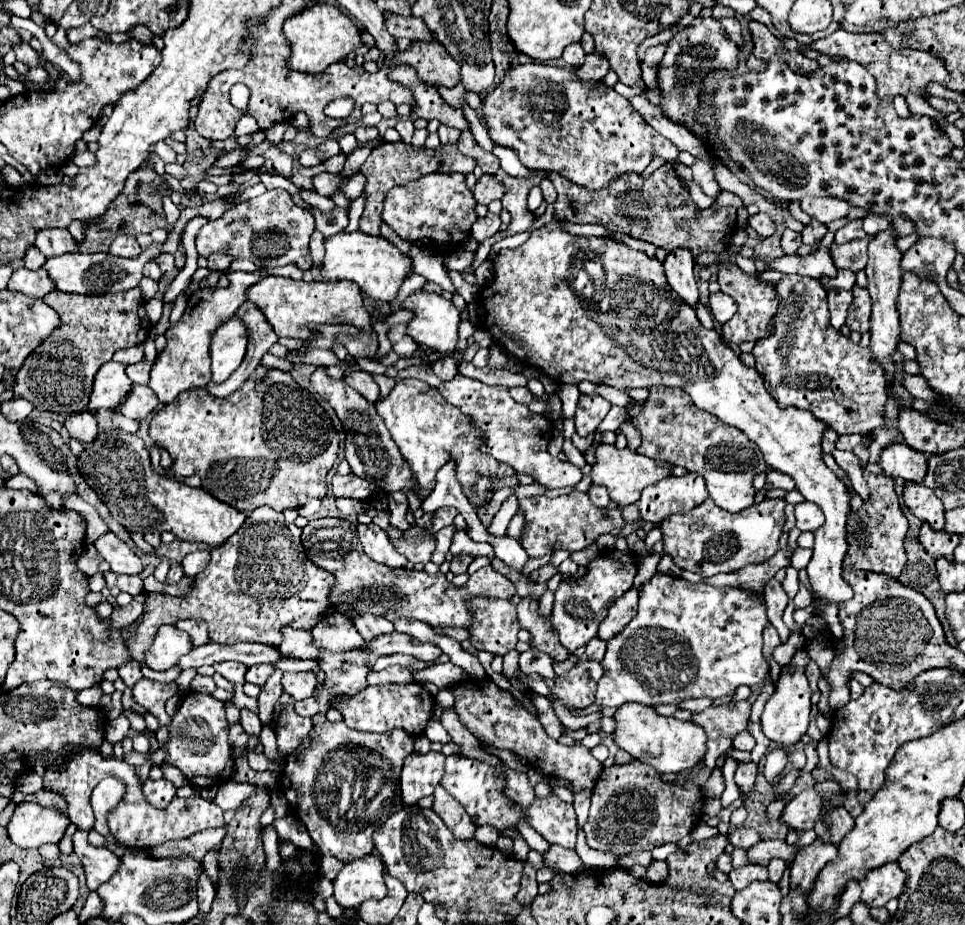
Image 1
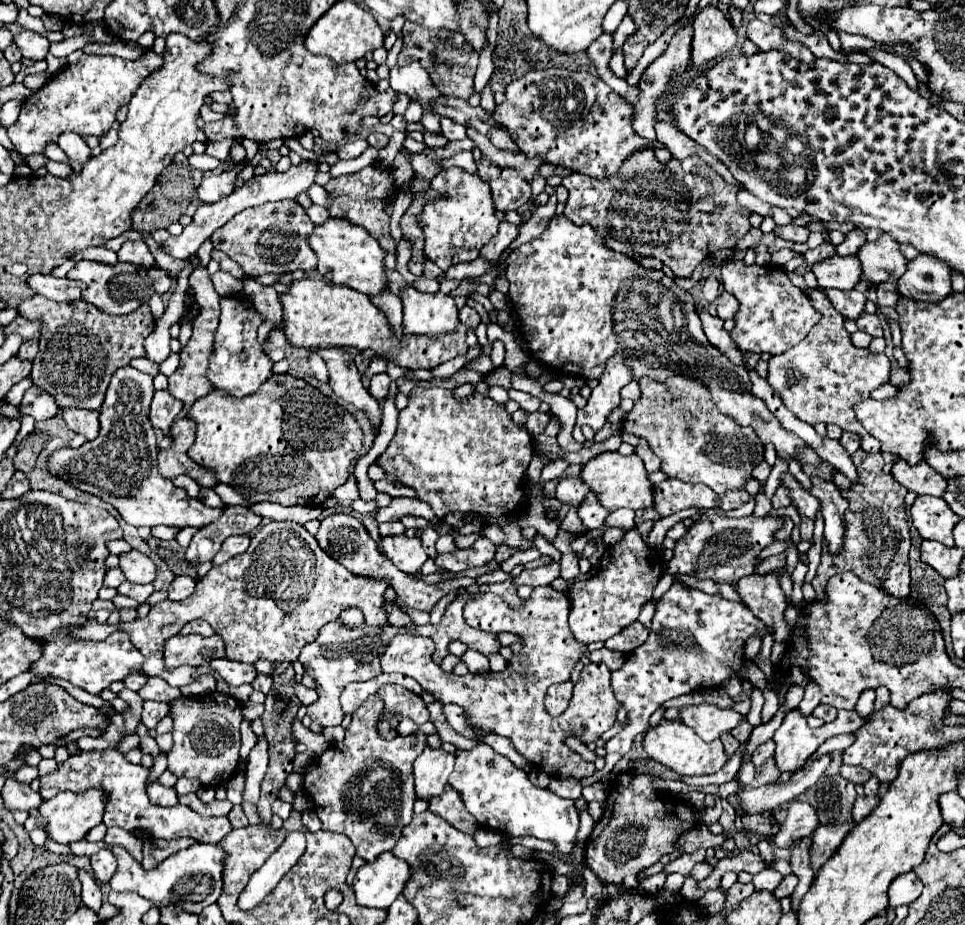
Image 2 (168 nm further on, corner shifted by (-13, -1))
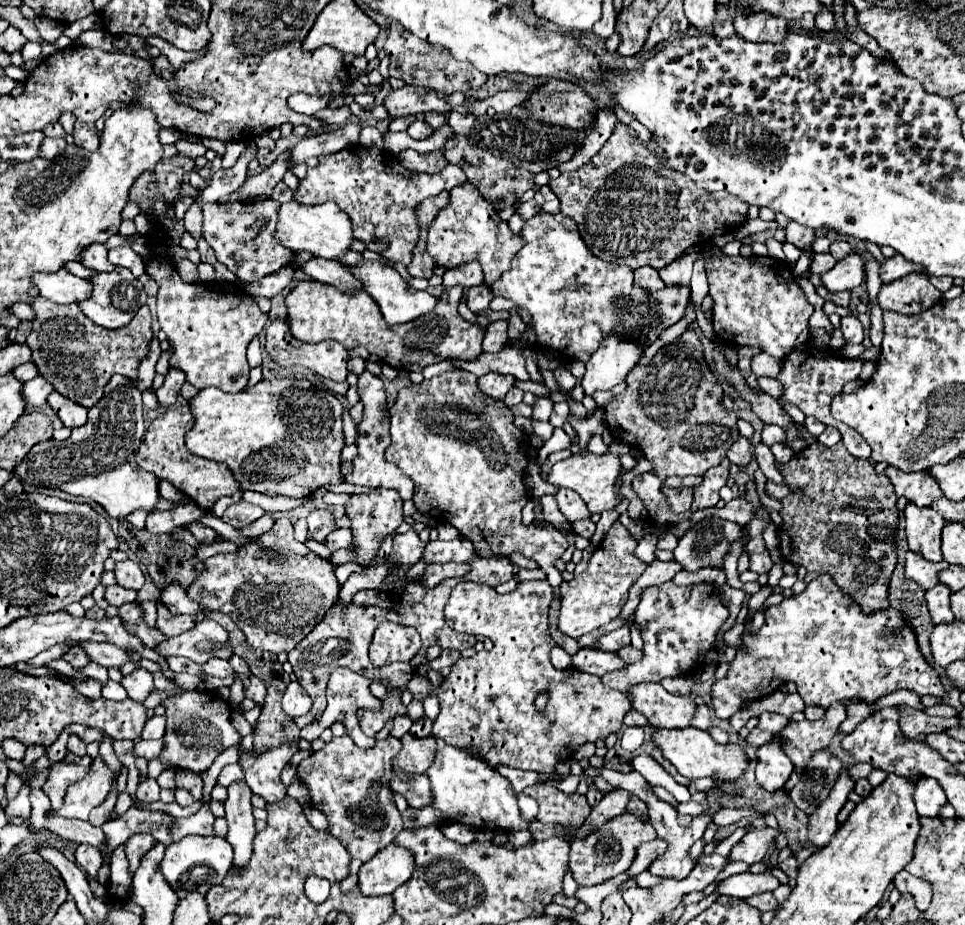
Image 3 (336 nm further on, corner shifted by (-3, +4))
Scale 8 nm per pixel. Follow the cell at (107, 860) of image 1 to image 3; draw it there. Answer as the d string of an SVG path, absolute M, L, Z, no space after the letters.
M78 845L74 857L76 857L76 863L80 865L80 869L84 869L84 873L90 879L98 877L98 869L102 865L102 857L100 857L100 851L96 847L92 847L92 845Z

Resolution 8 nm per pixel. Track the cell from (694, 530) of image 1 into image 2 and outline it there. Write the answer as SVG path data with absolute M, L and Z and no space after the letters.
M702 514L700 520L696 520L686 534L676 540L674 556L664 566L666 574L690 574L694 578L710 578L714 582L728 582L736 584L742 576L748 576L758 566L758 552L776 542L776 532L784 526L782 516L766 516L756 518L744 516L744 518L728 518L728 516L716 516L716 514Z

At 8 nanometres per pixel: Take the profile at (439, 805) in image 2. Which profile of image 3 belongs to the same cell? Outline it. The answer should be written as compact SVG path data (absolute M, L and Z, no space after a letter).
M394 771L390 789L396 791L396 793L402 793L410 807L424 807L432 801L430 783L428 783L426 775L414 775L410 779L400 779L398 773Z

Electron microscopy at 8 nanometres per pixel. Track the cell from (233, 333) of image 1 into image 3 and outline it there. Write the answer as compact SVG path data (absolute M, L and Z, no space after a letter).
M152 227L148 235L148 263L146 273L158 283L158 323L170 343L170 367L178 367L186 373L186 381L196 389L210 385L220 387L226 393L238 393L248 383L248 343L264 329L268 317L260 311L248 293L238 283L184 283L176 267L168 261L168 247L156 245L160 237Z

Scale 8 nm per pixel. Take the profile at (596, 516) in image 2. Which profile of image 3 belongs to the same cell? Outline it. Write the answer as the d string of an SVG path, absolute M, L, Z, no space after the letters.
M586 519L586 521L576 521L576 525L572 525L572 529L574 529L574 533L578 533L580 537L590 539L590 537L594 535L594 531L596 531L596 525L594 525L590 519Z

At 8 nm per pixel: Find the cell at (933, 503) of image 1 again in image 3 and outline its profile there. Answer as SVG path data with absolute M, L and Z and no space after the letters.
M908 503L904 509L906 517L906 537L908 537L908 549L912 553L920 553L926 561L942 561L940 553L940 533L944 527L944 517L926 507L920 509L914 503Z

